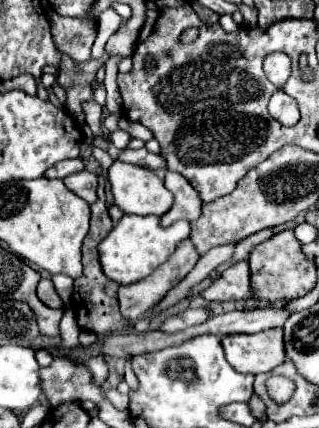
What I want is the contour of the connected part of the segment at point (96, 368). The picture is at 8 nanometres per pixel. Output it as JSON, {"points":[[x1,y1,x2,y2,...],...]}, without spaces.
{"points":[[91,358,85,364,89,366,89,370,91,370,93,378,95,378,95,384,101,386,105,382,105,378,107,378,107,364,105,364,105,360,103,358]]}

